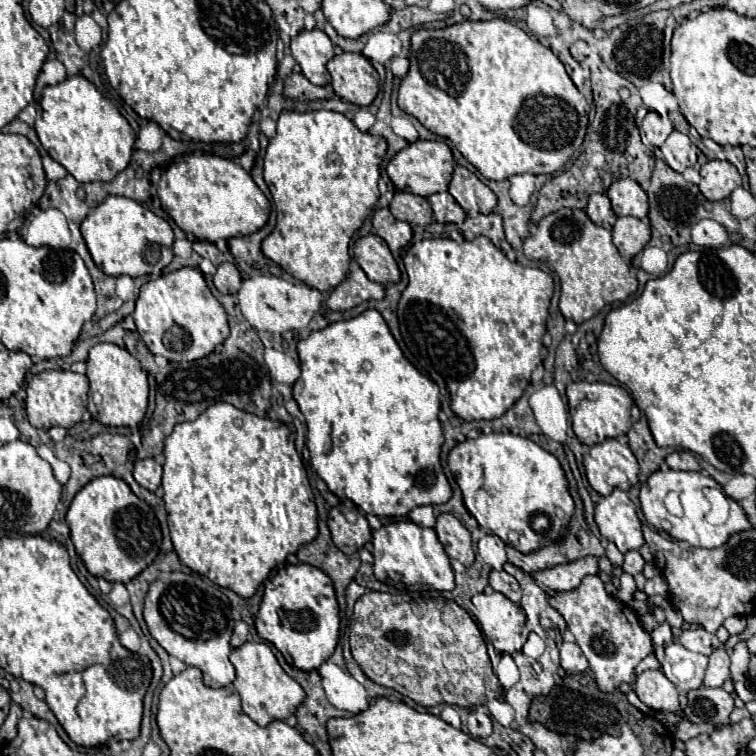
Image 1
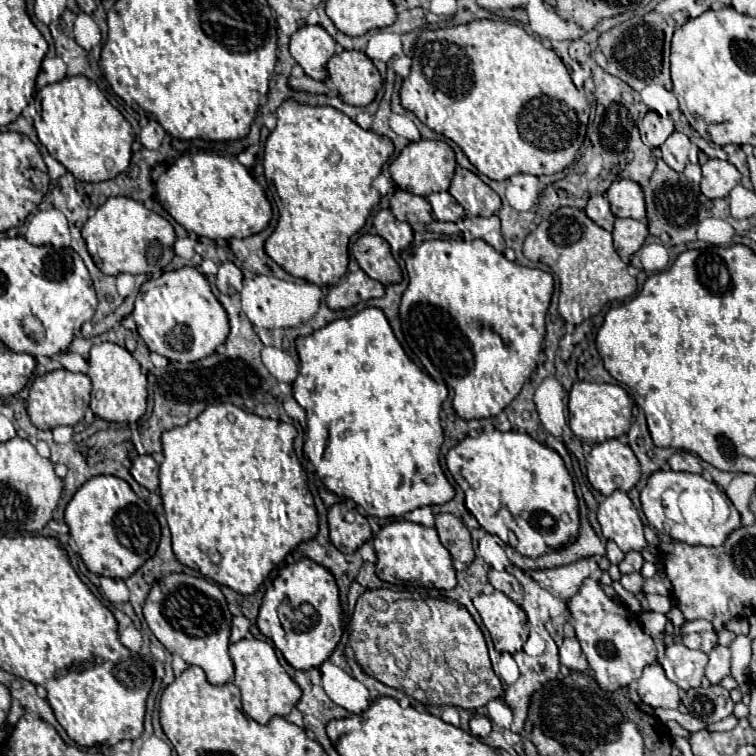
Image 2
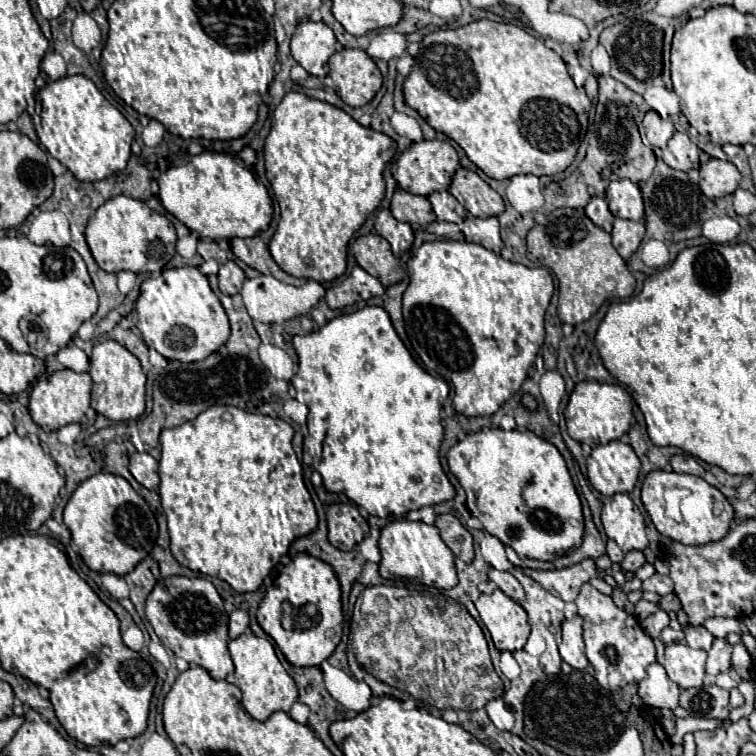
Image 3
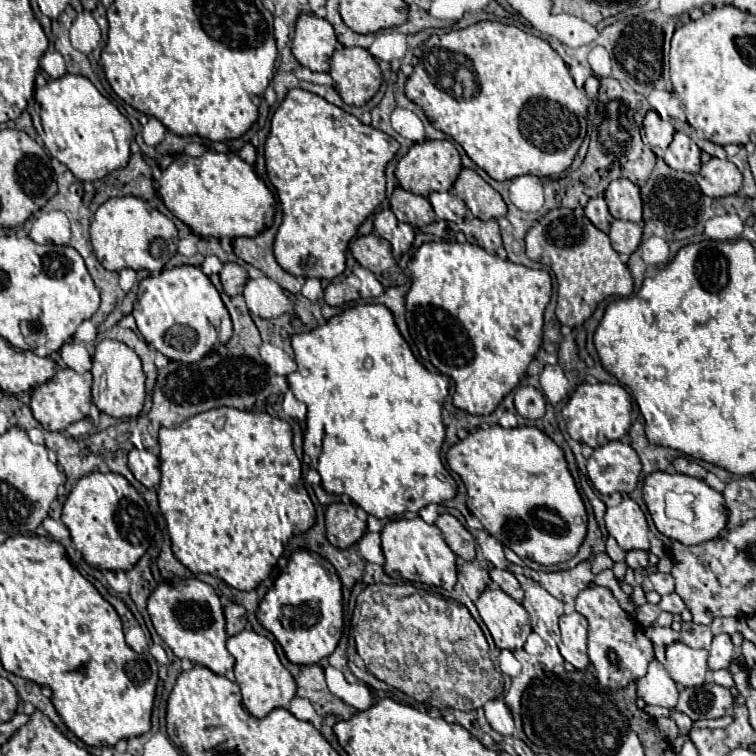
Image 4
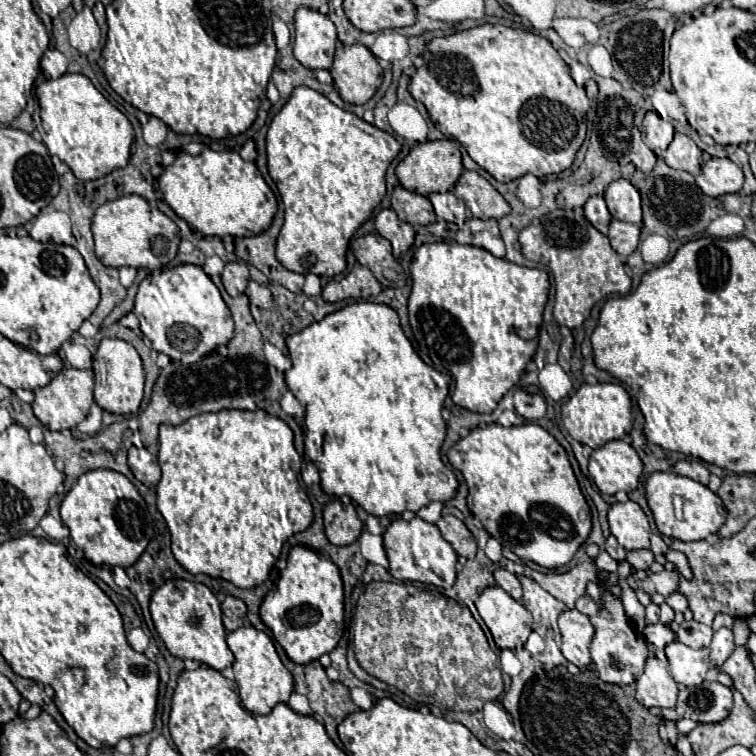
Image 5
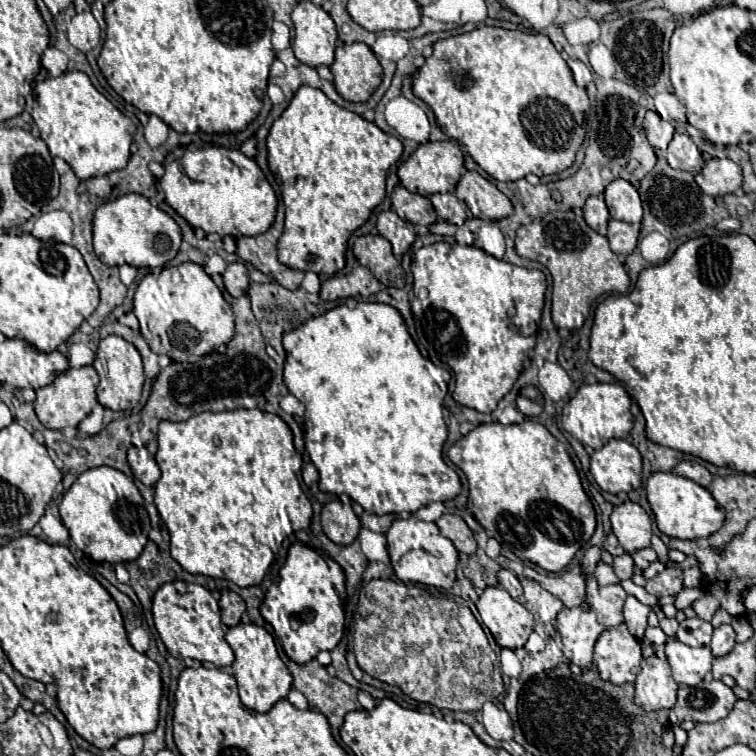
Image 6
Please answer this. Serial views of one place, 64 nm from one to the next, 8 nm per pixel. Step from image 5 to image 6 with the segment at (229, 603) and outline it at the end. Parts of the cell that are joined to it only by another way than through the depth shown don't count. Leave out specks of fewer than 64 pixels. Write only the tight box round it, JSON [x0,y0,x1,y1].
[218,590,246,626]

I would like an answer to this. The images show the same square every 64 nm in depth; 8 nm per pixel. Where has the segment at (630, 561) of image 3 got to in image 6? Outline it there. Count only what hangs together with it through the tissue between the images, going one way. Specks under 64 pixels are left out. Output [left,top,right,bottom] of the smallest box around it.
[632,548,656,568]

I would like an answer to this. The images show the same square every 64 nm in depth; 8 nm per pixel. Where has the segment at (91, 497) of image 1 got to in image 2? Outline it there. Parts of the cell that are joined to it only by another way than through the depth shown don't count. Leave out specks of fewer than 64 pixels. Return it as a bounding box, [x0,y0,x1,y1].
[64,476,160,580]

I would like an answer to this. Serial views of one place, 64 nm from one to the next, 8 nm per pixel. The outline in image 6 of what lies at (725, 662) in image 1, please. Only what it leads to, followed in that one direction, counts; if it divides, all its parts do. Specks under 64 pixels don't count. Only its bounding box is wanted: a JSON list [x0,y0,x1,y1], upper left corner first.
[712,624,736,656]

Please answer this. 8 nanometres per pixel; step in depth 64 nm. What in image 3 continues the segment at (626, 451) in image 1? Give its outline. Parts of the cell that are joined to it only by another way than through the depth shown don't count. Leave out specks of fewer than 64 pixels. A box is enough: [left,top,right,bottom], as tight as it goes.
[586,440,640,496]

